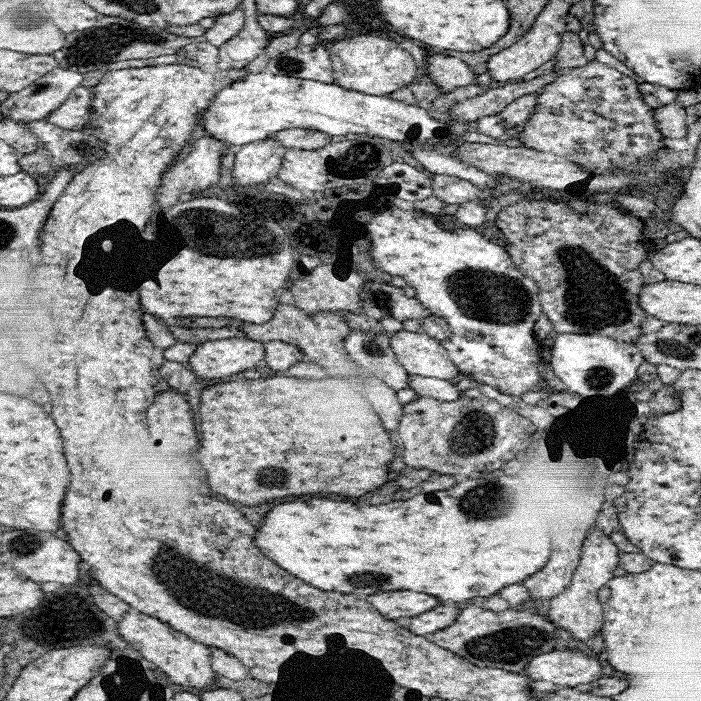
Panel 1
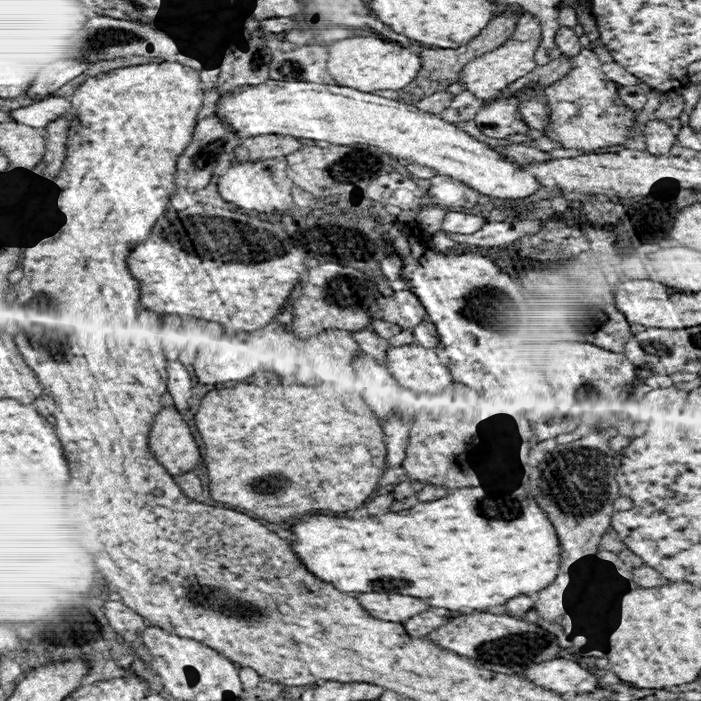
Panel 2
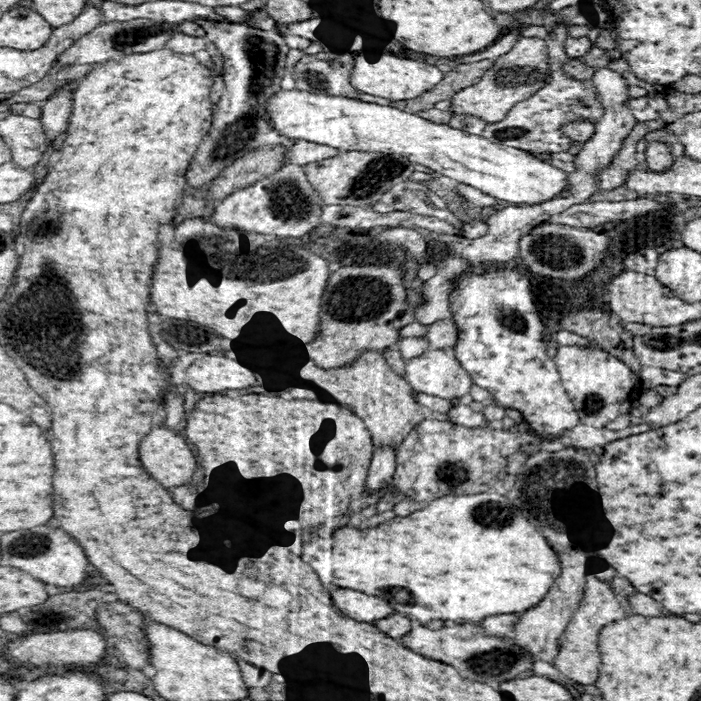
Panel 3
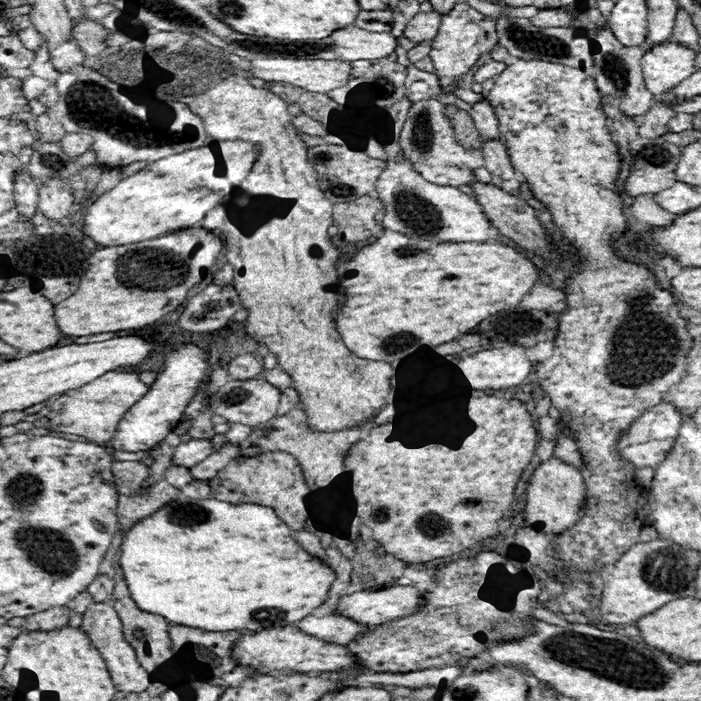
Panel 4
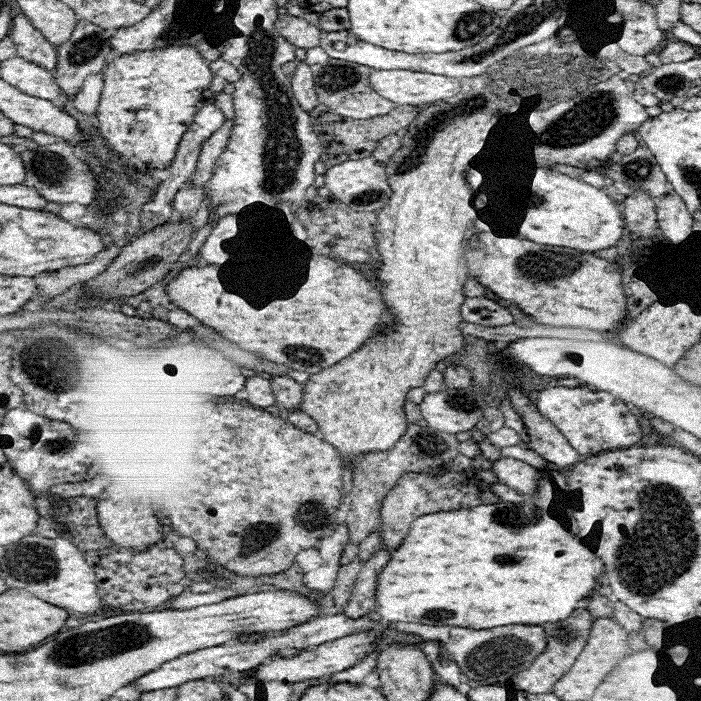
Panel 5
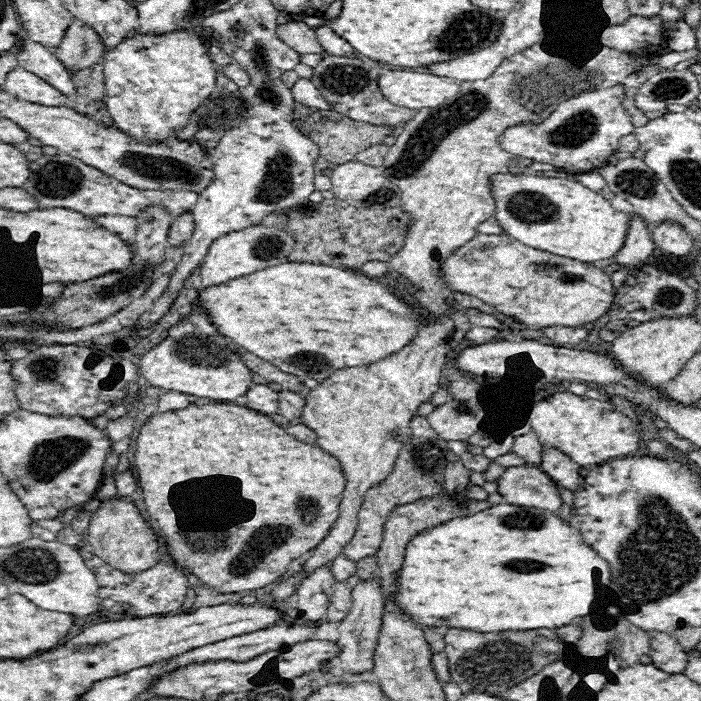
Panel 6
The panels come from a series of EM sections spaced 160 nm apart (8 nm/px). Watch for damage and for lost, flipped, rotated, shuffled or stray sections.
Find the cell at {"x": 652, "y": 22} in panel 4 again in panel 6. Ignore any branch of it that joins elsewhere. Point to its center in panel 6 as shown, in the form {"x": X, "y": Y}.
{"x": 34, "y": 57}

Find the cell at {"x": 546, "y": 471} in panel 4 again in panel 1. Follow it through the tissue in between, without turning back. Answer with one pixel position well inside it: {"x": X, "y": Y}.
{"x": 172, "y": 428}

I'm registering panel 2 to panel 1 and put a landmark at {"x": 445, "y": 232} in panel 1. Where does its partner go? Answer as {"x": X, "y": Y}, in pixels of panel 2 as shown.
{"x": 436, "y": 231}

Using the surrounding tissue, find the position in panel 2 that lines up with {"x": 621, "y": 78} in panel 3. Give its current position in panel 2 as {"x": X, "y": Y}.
{"x": 615, "y": 68}

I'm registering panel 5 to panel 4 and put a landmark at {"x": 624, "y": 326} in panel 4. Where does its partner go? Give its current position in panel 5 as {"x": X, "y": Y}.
{"x": 74, "y": 328}

